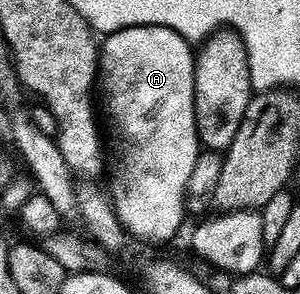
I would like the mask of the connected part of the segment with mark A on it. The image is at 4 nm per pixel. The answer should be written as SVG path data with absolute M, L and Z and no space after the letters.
M147 25L145 27L125 27L124 29L120 29L119 31L109 32L101 40L100 43L100 54L98 57L98 78L96 80L97 86L102 87L102 99L100 95L100 103L106 106L106 115L110 118L110 131L114 134L114 168L110 171L110 187L108 186L108 196L110 202L113 204L113 210L115 214L118 216L119 222L122 223L123 227L125 227L126 231L129 232L131 236L134 235L138 239L151 239L154 243L162 243L165 239L170 239L174 234L177 233L178 230L182 227L182 214L187 214L188 208L186 206L186 186L188 185L188 177L192 177L192 169L196 165L196 161L198 160L198 156L200 154L200 140L198 138L198 126L196 125L196 121L194 120L194 60L196 58L195 52L190 51L191 44L187 39L183 37L178 31L173 31L171 27L156 27L153 25Z

